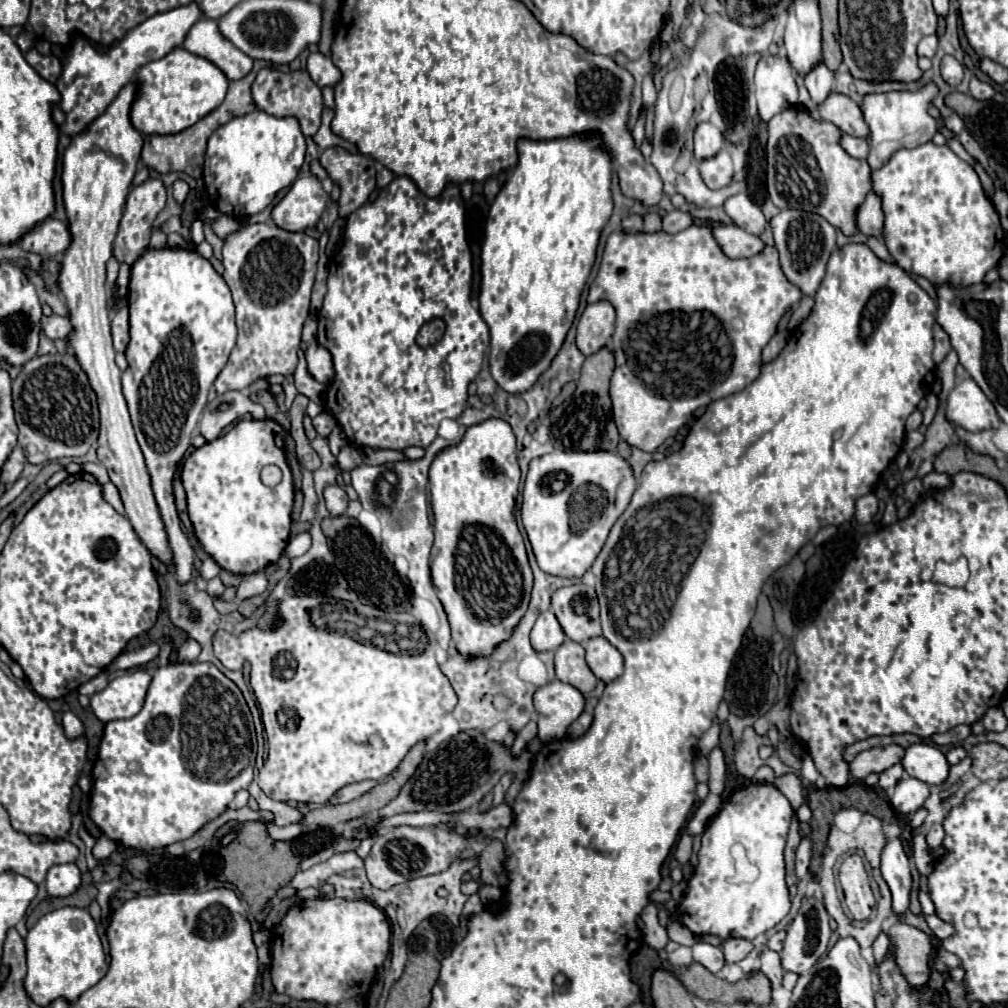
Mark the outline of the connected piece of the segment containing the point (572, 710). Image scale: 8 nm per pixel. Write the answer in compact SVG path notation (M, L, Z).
M557 679L547 683L547 687L539 687L533 701L537 711L541 743L563 739L567 727L583 713L585 707L581 691Z

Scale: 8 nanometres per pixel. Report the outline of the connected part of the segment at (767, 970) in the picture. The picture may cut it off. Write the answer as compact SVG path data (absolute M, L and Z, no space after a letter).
M765 949L765 951L759 955L759 961L761 961L761 971L769 977L771 985L773 985L773 987L779 987L779 985L781 985L781 977L783 977L779 953L773 951L773 949Z

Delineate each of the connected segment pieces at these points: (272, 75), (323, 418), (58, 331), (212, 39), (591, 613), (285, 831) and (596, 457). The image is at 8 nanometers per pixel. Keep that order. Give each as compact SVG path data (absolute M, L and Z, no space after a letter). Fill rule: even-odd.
M261 69L253 83L253 101L257 109L273 117L295 117L301 123L301 131L305 137L313 137L317 133L317 127L321 125L323 111L321 89L311 81L311 77L305 71L281 73L275 69Z
M325 411L319 413L317 417L313 417L313 427L319 437L329 437L329 433L333 431L333 417Z
M51 315L51 317L43 317L43 331L51 339L67 339L73 333L73 325L65 317Z
M205 19L191 27L183 49L205 57L213 65L217 65L227 79L237 81L249 75L253 69L253 59L249 59L245 53L237 51L217 29L217 21Z
M577 583L555 591L551 611L555 613L565 635L577 643L601 635L599 601L593 587Z
M265 823L265 826L268 830L269 835L275 841L292 840L293 838L299 836L304 830L304 827L299 823L285 827L278 827L273 823Z
M555 451L533 459L529 463L525 489L523 489L523 505L521 505L521 521L531 541L537 565L557 577L583 577L585 571L591 569L599 551L605 545L605 539L619 519L619 515L627 509L631 495L637 487L637 479L633 475L633 467L627 459L623 459L617 451Z

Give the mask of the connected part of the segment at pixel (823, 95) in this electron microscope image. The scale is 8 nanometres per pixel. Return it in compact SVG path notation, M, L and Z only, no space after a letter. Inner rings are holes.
M821 63L821 67L815 67L807 77L805 77L805 87L813 99L813 103L821 105L831 93L833 93L833 73Z

